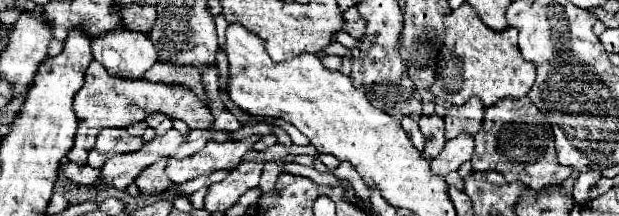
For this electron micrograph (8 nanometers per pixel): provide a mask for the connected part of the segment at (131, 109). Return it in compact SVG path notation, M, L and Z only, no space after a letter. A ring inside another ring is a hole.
M93 61L87 69L85 83L75 97L75 115L79 121L79 129L75 135L73 149L67 153L67 161L85 165L87 155L95 147L95 139L103 127L131 127L139 121L145 121L153 113L165 113L165 115L169 115L169 119L181 119L191 129L207 129L213 123L211 111L189 89L185 89L181 85L153 83L147 79L141 79L141 81L117 79L117 77L111 77L103 69L103 65Z

